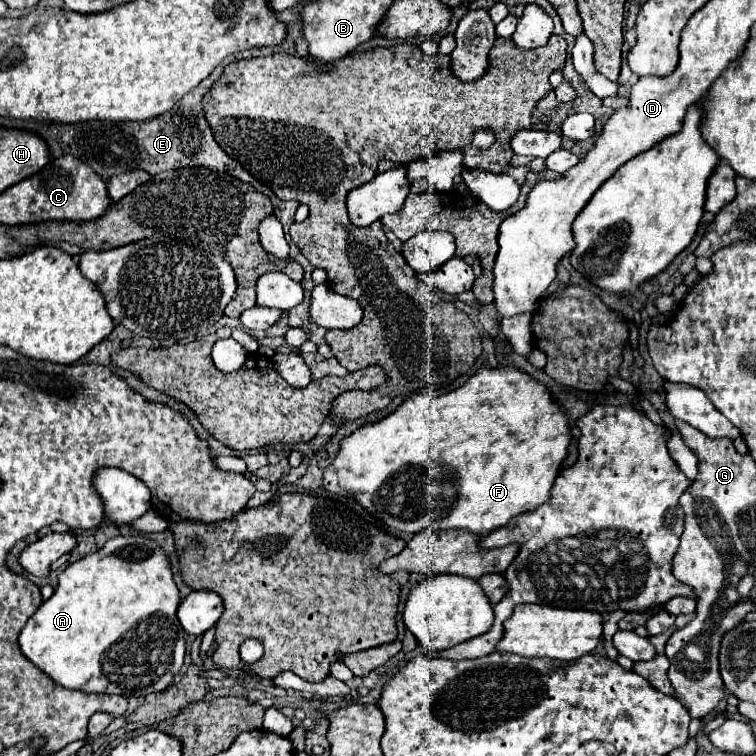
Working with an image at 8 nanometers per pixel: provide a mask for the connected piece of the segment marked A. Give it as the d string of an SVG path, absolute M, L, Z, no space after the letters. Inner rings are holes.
M116 536L110 538L102 550L84 556L82 560L70 564L60 576L58 576L58 586L54 590L54 594L40 604L40 608L30 616L28 624L22 628L20 638L18 638L18 646L20 652L34 664L38 666L44 674L48 674L56 684L70 688L70 690L80 690L80 692L94 692L94 694L118 694L118 696L126 696L126 698L140 698L140 696L148 696L148 694L160 694L164 690L168 690L168 686L172 684L174 676L180 672L182 664L184 664L184 652L186 652L186 632L180 626L178 618L176 618L176 610L180 604L180 594L176 588L176 582L172 580L172 572L170 572L170 564L168 558L164 554L164 550L160 546L152 548L150 552L146 550L146 540L140 536Z

